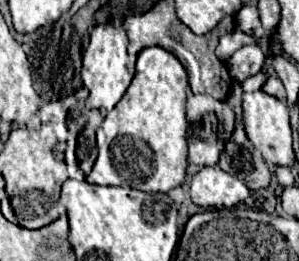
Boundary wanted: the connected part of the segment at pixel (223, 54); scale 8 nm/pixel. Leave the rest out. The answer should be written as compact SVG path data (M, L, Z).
M235 28L233 32L229 32L229 34L225 34L223 38L219 38L219 44L217 44L217 48L215 48L215 56L217 56L221 62L227 62L227 60L233 56L235 50L239 50L241 46L245 46L246 44L257 44L260 46L257 38L243 34L241 30Z

